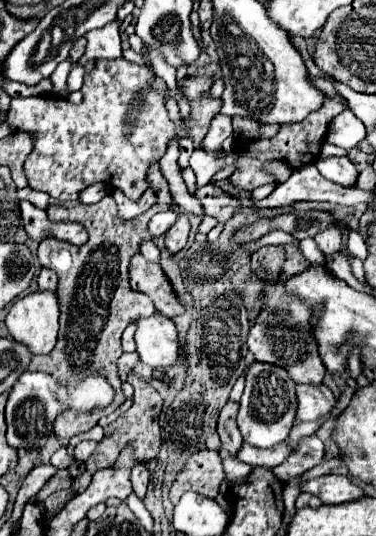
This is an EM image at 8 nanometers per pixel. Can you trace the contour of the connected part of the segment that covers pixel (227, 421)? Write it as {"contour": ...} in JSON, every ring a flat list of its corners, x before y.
{"contour":[[228,402,222,412,220,412,220,418,218,418,218,436,220,436,220,458,228,458,228,456,236,456,240,446,242,446,242,436,240,436,240,430,236,426,236,410,238,410,238,404,236,402]]}

